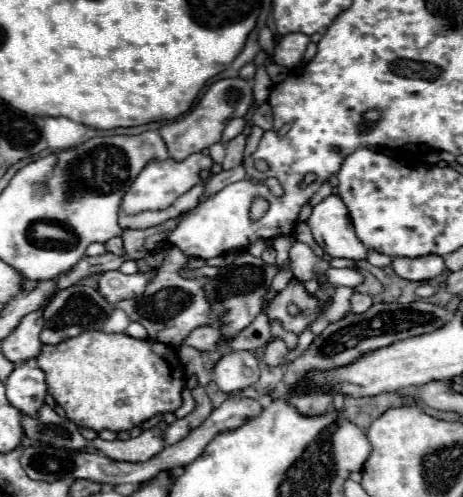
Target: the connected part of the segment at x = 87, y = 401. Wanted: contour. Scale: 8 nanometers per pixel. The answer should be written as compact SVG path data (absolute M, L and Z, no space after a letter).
M87 330L55 346L43 346L35 362L47 376L47 392L67 412L67 418L73 420L77 426L91 428L95 432L125 432L157 414L175 412L183 404L181 392L185 388L185 372L179 362L179 356L175 348L163 346L161 342L155 342L151 338L139 340L131 338L129 334L107 334L101 330Z

